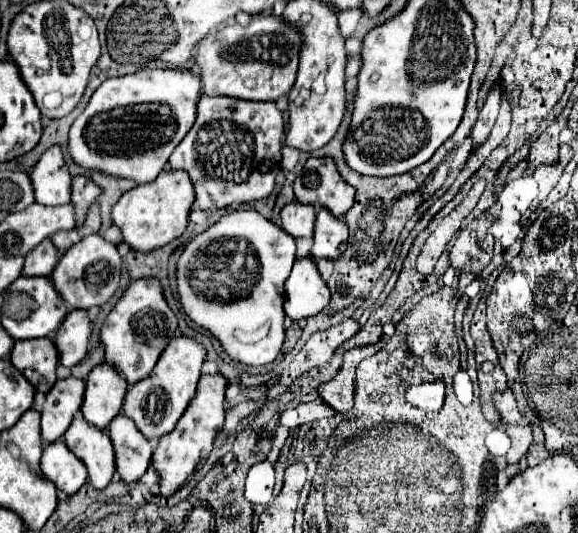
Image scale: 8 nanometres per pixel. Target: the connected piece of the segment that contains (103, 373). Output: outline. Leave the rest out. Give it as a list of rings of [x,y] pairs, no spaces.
[[[108,362],[98,364],[86,380],[86,394],[82,402],[82,416],[86,422],[106,430],[112,418],[120,414],[126,386],[126,380],[118,374],[118,370],[114,370],[114,366]]]

